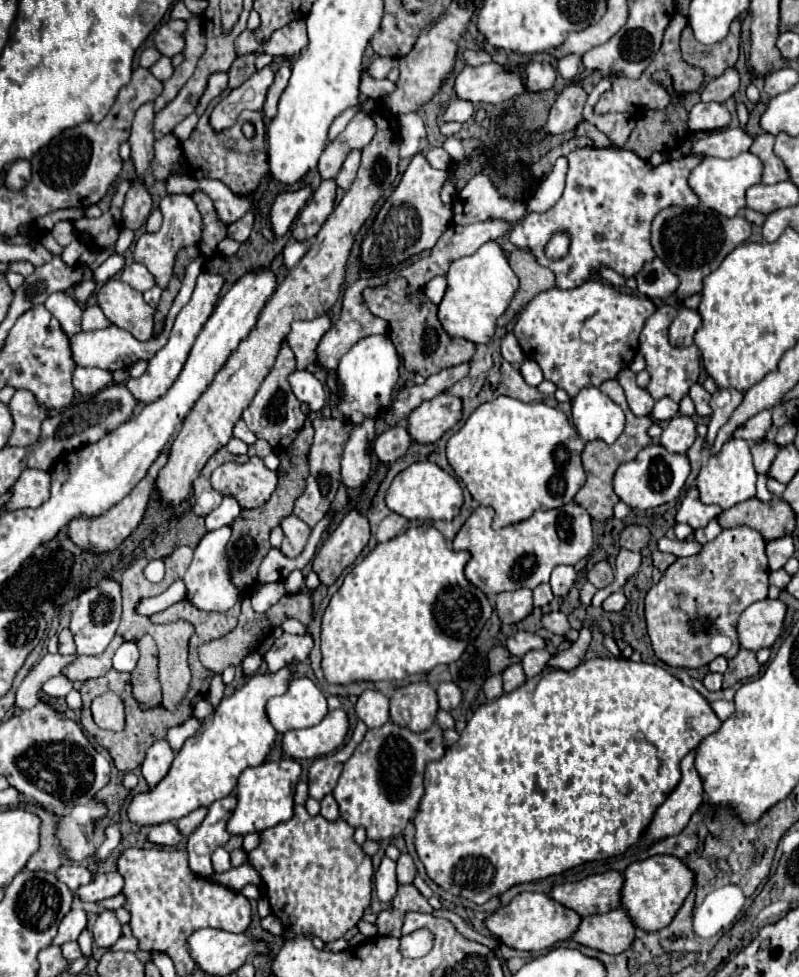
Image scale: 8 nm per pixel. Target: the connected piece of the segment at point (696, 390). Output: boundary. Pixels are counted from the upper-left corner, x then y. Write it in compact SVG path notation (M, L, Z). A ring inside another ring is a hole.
M694 384L694 386L690 388L688 396L692 398L692 402L694 402L694 406L696 406L696 414L698 414L698 416L710 416L710 414L712 414L712 410L710 410L710 406L708 406L710 394L702 388L702 384Z

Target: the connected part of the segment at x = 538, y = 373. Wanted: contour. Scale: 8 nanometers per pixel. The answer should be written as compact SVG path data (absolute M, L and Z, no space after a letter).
M524 360L520 366L520 374L526 380L526 384L530 384L530 386L538 386L544 380L542 370L534 360Z

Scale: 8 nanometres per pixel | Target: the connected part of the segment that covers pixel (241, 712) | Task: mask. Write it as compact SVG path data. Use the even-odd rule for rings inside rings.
M286 666L276 674L254 674L234 694L222 698L212 716L208 716L208 720L202 720L202 728L176 752L168 774L156 784L156 788L132 796L126 810L128 820L136 826L154 826L170 820L180 820L192 810L200 806L208 808L212 802L232 794L238 776L250 766L260 766L270 752L270 746L274 744L276 730L268 722L264 706L270 698L280 696L288 690L290 676L292 666Z

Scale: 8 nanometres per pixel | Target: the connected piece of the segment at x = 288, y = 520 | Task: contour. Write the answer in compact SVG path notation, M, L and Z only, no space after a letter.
M290 514L286 516L284 520L280 520L280 526L284 530L284 540L282 540L282 548L280 552L286 556L286 558L296 558L304 546L306 546L306 540L310 536L310 526L304 524L298 516Z

